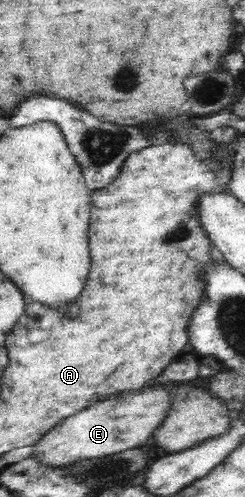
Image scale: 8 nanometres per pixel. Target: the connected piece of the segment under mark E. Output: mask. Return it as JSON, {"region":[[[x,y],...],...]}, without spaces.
{"region":[[[165,385],[143,387],[136,392],[126,392],[116,397],[102,400],[61,420],[56,426],[47,430],[32,446],[31,458],[50,468],[66,468],[78,464],[82,460],[92,460],[110,456],[118,452],[147,446],[151,442],[154,429],[160,424],[169,407],[170,393]]]}

